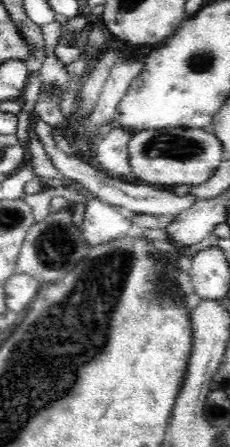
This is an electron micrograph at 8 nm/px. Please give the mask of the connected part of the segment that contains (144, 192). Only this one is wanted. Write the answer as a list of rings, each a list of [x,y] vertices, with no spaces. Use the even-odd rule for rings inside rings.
[[[30,117],[30,122],[32,122],[32,127],[37,133],[38,139],[43,143],[45,152],[47,152],[48,157],[52,160],[55,167],[60,170],[63,177],[78,182],[79,185],[86,188],[97,199],[120,208],[125,213],[151,214],[155,217],[163,215],[177,216],[180,212],[183,212],[183,210],[189,208],[194,202],[199,200],[198,196],[193,196],[190,193],[179,196],[167,189],[153,187],[153,185],[131,184],[127,179],[115,179],[112,175],[107,174],[105,170],[99,168],[94,162],[93,166],[85,164],[85,162],[74,156],[74,154],[67,154],[59,150],[55,139],[53,139],[53,135],[51,135],[51,130],[55,128],[47,123],[47,121],[40,117],[35,118],[33,121],[33,117]]]

